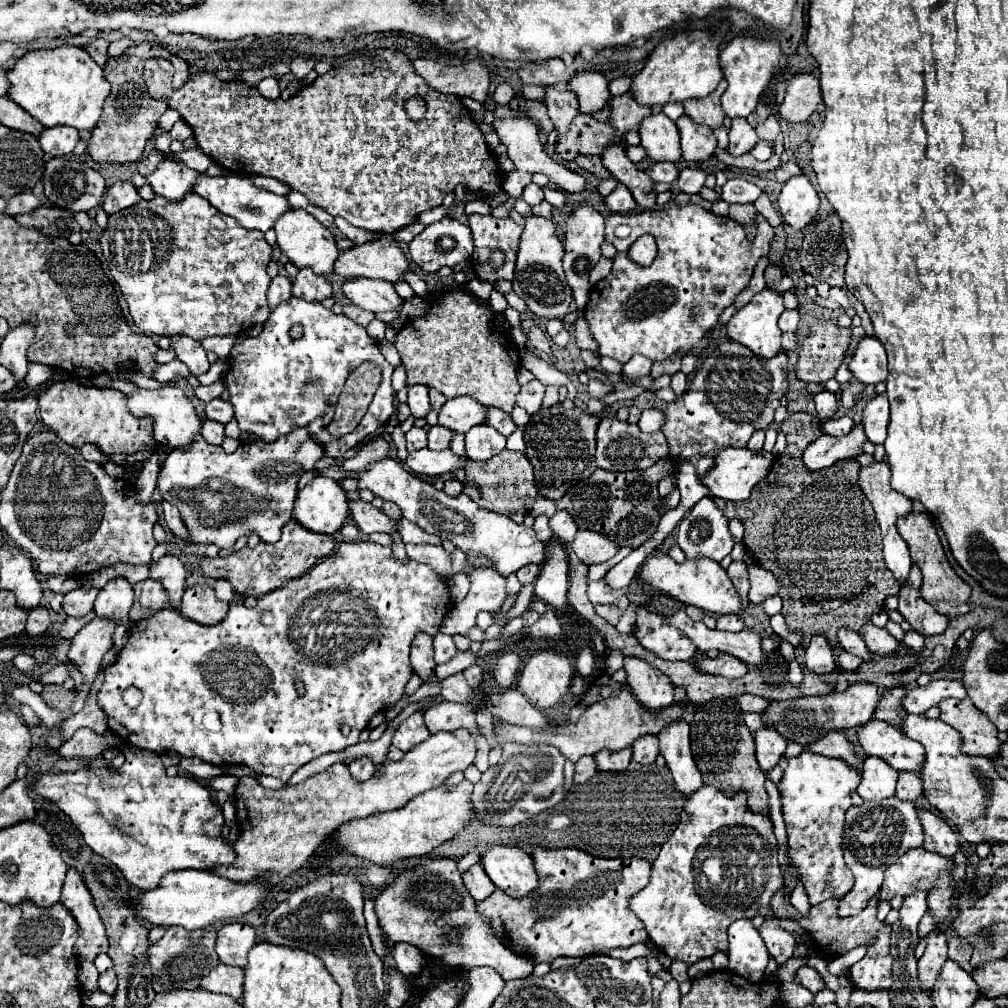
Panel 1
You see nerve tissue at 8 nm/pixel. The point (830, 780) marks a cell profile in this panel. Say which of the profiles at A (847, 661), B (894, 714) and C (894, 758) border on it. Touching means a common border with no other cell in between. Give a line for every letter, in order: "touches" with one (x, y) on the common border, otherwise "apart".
A: apart
B: apart
C: apart

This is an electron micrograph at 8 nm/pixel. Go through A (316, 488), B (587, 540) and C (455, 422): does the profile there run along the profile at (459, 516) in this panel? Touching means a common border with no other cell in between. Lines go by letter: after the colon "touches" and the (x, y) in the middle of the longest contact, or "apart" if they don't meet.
A: touches (328, 478)
B: apart
C: apart

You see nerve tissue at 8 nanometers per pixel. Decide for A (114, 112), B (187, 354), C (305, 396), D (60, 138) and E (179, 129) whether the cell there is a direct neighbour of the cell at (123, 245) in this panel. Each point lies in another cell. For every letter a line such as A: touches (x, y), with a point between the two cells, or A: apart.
A: apart
B: touches (186, 335)
C: touches (267, 318)
D: apart
E: apart

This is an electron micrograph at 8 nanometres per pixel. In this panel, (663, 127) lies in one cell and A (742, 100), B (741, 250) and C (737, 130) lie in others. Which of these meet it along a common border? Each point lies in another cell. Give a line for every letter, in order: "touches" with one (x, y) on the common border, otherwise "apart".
A: apart
B: apart
C: apart

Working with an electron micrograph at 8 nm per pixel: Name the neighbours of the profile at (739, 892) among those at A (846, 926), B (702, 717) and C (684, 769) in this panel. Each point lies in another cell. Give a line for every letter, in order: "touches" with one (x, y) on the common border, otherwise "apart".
A: touches (771, 900)
B: touches (735, 792)
C: touches (694, 791)

